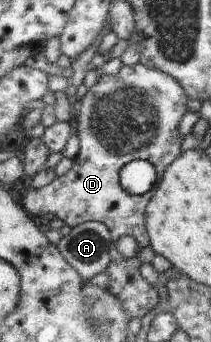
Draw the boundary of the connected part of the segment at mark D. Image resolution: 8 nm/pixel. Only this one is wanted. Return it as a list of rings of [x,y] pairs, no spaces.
[[[141,62],[124,66],[111,76],[102,75],[97,84],[86,92],[78,102],[73,102],[74,111],[72,123],[79,137],[79,152],[71,171],[64,176],[56,176],[47,186],[39,189],[29,189],[23,199],[23,205],[34,218],[53,213],[73,229],[85,222],[104,223],[113,236],[123,237],[125,233],[133,233],[132,237],[143,248],[143,239],[147,235],[146,211],[147,203],[153,199],[154,190],[146,194],[129,193],[122,185],[120,173],[123,167],[135,160],[147,160],[158,171],[160,180],[165,170],[180,155],[183,147],[183,136],[179,133],[181,117],[187,115],[189,96],[185,88],[172,76],[157,68],[147,67]]]

